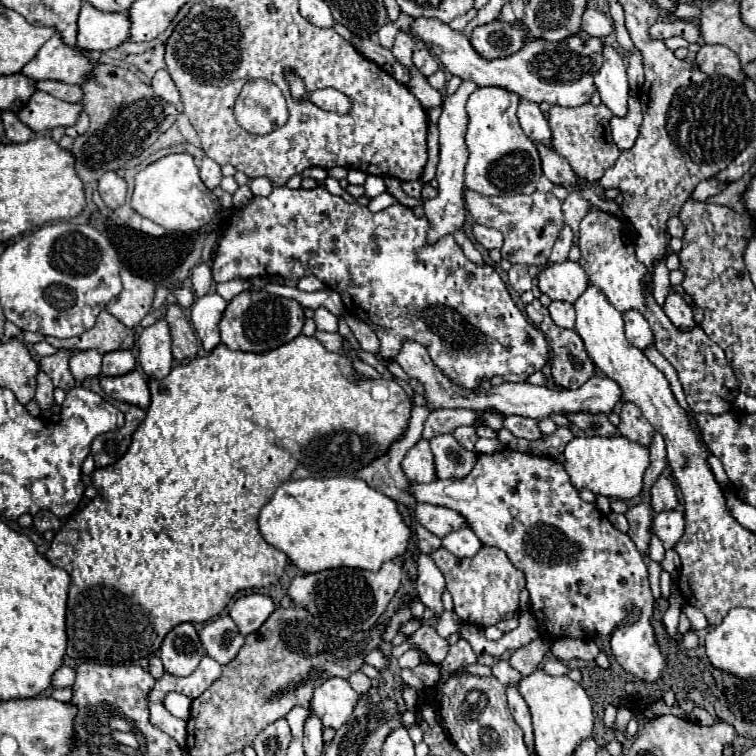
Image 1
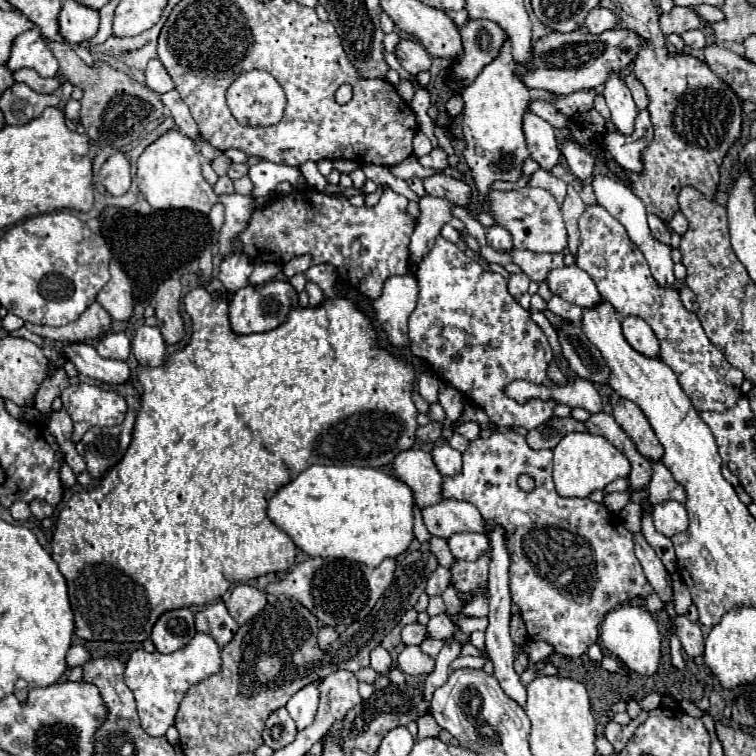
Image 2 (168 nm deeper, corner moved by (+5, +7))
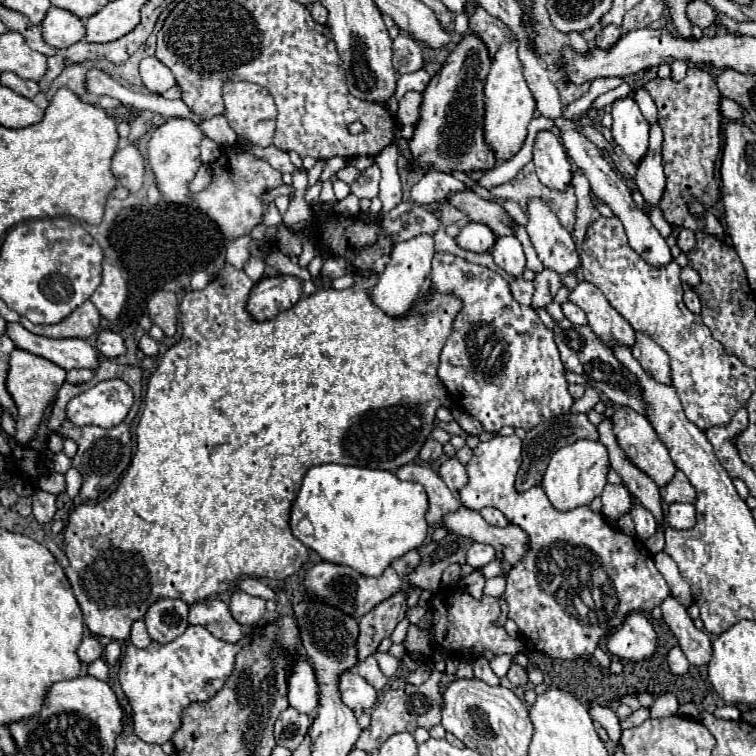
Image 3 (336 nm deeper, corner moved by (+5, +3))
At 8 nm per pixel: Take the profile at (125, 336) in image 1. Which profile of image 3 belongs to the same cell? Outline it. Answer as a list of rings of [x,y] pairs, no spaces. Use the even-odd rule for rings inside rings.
[[[84,301],[78,309],[74,309],[74,313],[70,313],[70,317],[66,317],[60,323],[54,323],[54,325],[34,325],[26,317],[20,317],[20,323],[28,331],[32,331],[36,335],[42,335],[42,337],[52,337],[52,339],[82,337],[82,339],[88,339],[92,333],[98,331],[100,313],[98,313],[98,309],[90,301]]]

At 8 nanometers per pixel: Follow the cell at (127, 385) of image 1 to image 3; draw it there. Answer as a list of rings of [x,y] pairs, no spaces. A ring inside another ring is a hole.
[[[6,323],[6,335],[18,349],[40,355],[62,369],[98,369],[98,355],[86,339],[50,339],[24,329],[20,323]]]

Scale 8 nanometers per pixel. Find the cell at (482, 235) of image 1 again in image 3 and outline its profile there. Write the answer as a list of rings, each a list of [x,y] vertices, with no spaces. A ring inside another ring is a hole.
[[[498,237],[492,257],[498,267],[502,267],[512,277],[522,277],[526,269],[526,255],[522,243],[516,237]]]

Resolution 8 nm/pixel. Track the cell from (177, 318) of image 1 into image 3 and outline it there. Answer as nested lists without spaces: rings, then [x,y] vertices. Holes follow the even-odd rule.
[[[170,291],[154,293],[148,303],[148,317],[154,325],[158,325],[166,337],[176,333],[176,315],[178,315],[178,299]]]

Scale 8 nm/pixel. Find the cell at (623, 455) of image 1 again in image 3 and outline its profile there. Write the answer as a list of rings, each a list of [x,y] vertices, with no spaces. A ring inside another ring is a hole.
[[[580,439],[572,445],[566,445],[558,449],[550,463],[548,469],[542,477],[542,489],[550,503],[558,511],[570,511],[582,505],[590,505],[594,497],[598,497],[606,485],[606,469],[608,469],[608,451],[600,441],[588,441]]]

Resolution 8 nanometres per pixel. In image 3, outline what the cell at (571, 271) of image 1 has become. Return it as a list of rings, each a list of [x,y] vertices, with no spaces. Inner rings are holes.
[[[580,281],[578,287],[570,293],[570,301],[584,309],[588,317],[588,325],[598,335],[598,339],[606,347],[632,347],[634,345],[634,329],[630,323],[608,303],[598,287],[592,283]]]

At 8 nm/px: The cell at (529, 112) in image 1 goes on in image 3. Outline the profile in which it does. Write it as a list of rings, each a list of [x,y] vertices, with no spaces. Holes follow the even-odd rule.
[[[542,131],[534,143],[534,165],[538,179],[554,189],[566,191],[572,179],[572,167],[560,139],[552,131]]]

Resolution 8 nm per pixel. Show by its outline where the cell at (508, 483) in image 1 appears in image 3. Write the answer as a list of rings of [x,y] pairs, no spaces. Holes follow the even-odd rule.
[[[516,435],[494,437],[488,443],[480,443],[474,449],[470,463],[466,465],[470,481],[462,491],[458,491],[458,497],[464,507],[474,511],[480,511],[482,507],[500,509],[510,523],[520,525],[530,537],[530,549],[526,557],[522,559],[522,563],[508,571],[508,585],[504,593],[510,607],[508,617],[520,627],[526,647],[558,659],[590,659],[600,641],[610,635],[610,629],[622,625],[622,621],[626,621],[630,613],[650,613],[656,605],[662,605],[662,601],[670,595],[670,589],[662,573],[654,567],[650,551],[644,547],[644,543],[638,541],[638,537],[630,537],[622,531],[612,529],[600,513],[594,513],[586,505],[564,513],[554,509],[540,485],[532,487],[526,493],[518,493],[514,489],[514,479],[520,463],[522,441]]]

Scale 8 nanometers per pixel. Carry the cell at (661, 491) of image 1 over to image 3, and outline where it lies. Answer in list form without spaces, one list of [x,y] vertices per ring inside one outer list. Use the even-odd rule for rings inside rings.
[[[678,471],[674,479],[660,489],[660,495],[666,503],[696,503],[696,491],[682,471]]]

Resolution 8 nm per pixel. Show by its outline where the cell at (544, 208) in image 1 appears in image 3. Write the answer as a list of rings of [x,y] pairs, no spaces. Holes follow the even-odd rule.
[[[540,199],[528,203],[528,227],[530,241],[540,261],[558,275],[576,273],[580,259],[572,235],[560,225],[558,217]]]

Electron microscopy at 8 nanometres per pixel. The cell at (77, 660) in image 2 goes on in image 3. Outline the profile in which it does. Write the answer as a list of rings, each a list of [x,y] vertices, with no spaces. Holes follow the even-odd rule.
[[[84,637],[82,645],[78,649],[78,655],[80,655],[80,659],[84,663],[92,663],[92,661],[100,659],[102,657],[102,645],[100,645],[100,641],[96,641],[94,637]]]

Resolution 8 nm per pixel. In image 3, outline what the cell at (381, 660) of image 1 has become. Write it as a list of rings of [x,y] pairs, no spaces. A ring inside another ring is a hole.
[[[376,653],[376,661],[380,665],[380,671],[386,675],[386,677],[394,677],[396,671],[398,671],[398,665],[400,661],[396,657],[392,657],[390,653]]]

